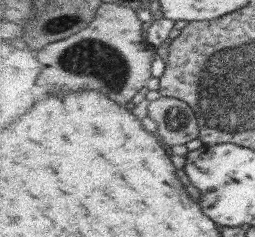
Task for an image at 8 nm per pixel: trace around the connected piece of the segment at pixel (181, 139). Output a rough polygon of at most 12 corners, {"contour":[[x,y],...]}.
{"contour":[[163,96],[149,117],[170,147],[201,138],[186,100]]}

